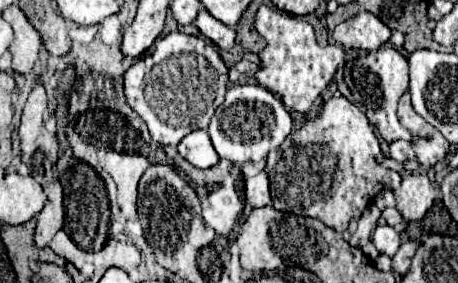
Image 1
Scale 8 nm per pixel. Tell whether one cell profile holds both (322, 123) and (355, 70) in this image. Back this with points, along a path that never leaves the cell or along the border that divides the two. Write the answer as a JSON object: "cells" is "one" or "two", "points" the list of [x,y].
{"cells":"two","points":[[342,95],[363,111],[363,114],[367,116],[369,122],[372,124],[372,127],[374,127],[376,133],[379,135],[379,138]]}

